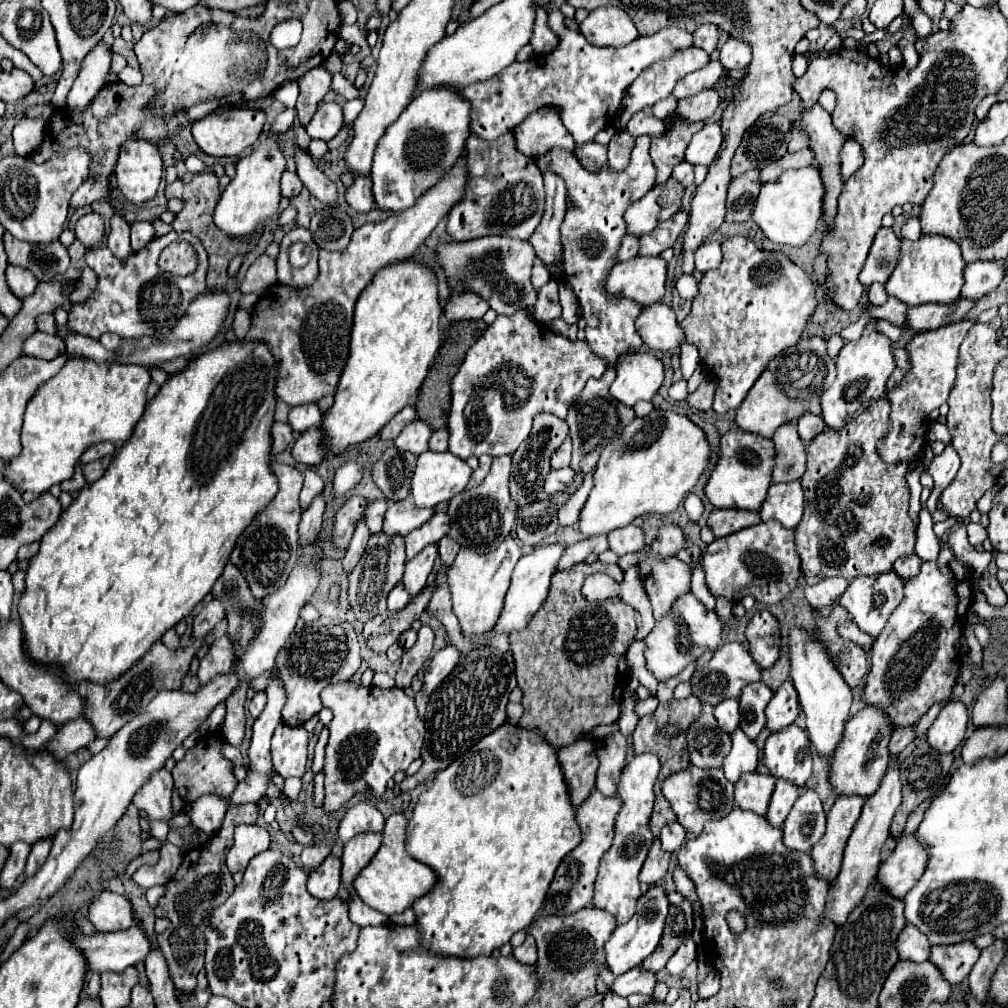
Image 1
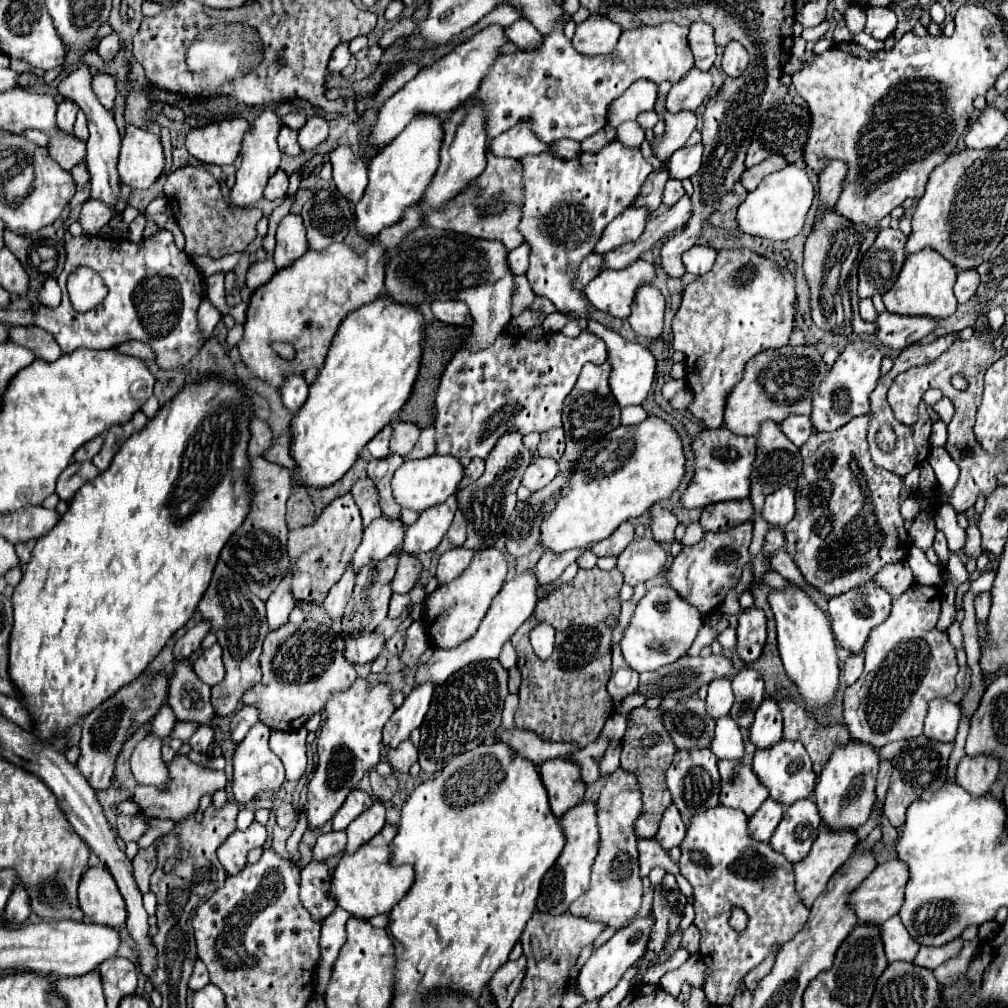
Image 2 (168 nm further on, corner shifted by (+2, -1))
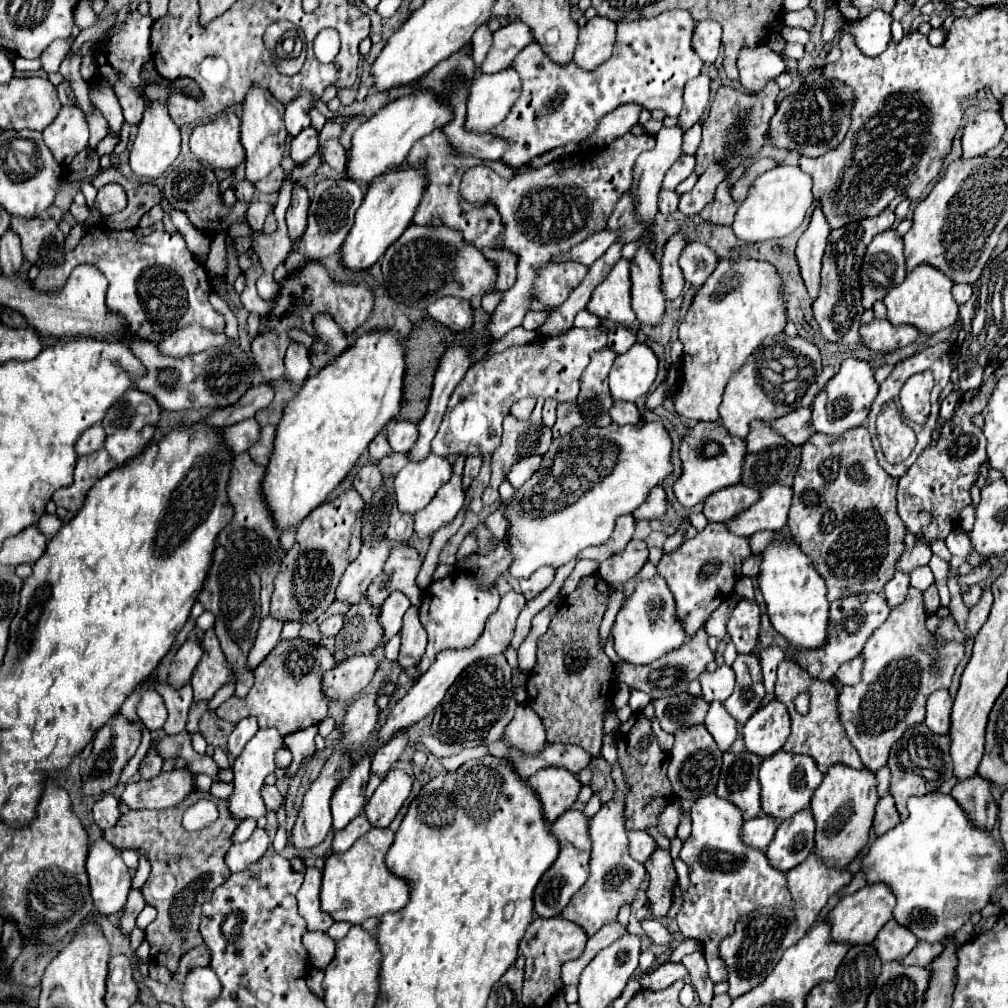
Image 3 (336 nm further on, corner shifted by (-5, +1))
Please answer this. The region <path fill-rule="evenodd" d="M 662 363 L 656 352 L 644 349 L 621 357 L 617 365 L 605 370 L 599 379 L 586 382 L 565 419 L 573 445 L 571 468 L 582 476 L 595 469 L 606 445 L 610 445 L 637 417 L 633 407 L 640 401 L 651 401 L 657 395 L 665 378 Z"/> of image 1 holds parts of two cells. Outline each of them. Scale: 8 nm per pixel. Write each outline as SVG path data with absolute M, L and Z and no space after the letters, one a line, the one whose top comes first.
M646 349L621 357L615 365L617 376L614 383L610 385L610 394L629 407L634 407L640 401L651 401L657 395L665 378L665 369L662 363L656 352Z
M611 367L605 370L599 379L586 382L565 419L573 445L571 468L579 471L582 476L595 469L606 445L610 445L610 442L622 434L626 426L637 417L633 407L625 406L610 394L610 385L614 383L616 376L615 367Z

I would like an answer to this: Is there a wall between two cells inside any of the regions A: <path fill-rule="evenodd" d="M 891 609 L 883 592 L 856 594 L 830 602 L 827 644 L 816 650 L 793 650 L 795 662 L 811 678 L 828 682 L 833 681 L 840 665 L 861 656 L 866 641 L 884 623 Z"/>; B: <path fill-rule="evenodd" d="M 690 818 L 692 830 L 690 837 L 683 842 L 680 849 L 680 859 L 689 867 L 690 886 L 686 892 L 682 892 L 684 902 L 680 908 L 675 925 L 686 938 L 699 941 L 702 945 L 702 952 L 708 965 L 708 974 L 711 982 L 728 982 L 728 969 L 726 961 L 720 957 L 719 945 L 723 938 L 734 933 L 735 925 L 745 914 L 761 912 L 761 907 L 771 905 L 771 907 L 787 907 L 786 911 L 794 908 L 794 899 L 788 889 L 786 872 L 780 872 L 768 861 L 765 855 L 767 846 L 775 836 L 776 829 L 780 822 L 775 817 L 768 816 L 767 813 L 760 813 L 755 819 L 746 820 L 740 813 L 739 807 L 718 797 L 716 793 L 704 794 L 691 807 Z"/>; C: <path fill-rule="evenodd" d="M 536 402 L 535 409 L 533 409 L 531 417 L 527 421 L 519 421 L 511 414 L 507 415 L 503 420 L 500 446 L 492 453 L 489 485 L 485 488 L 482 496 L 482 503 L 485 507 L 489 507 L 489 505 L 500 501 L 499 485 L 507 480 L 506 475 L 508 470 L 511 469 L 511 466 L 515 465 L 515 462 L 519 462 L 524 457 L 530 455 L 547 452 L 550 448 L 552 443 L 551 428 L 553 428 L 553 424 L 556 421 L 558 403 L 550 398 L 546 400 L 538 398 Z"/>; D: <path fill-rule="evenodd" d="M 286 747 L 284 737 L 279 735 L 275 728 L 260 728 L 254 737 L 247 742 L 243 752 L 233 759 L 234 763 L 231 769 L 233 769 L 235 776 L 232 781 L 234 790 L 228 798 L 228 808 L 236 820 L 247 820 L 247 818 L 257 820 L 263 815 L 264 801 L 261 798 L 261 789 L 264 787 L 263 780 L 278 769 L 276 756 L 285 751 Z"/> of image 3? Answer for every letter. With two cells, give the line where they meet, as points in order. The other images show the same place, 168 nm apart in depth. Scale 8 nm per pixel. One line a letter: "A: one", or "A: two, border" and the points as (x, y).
A: one
B: two, border (745, 819), (740, 829), (742, 840), (763, 852)
C: two, border (544, 400), (541, 406), (541, 421), (550, 429)
D: one

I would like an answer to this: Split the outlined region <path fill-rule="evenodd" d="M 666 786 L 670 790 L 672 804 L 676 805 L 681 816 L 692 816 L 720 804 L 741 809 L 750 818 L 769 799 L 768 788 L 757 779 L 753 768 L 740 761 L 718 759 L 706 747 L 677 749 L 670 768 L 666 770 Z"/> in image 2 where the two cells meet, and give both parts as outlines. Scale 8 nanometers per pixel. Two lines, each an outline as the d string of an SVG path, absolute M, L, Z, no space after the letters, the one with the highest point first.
M706 747L677 749L670 768L666 770L666 786L671 793L672 804L675 804L682 815L692 816L706 809L719 805L720 775L718 758Z
M719 759L718 771L720 805L741 809L750 818L762 803L769 799L768 788L757 779L757 775L750 766L740 761Z

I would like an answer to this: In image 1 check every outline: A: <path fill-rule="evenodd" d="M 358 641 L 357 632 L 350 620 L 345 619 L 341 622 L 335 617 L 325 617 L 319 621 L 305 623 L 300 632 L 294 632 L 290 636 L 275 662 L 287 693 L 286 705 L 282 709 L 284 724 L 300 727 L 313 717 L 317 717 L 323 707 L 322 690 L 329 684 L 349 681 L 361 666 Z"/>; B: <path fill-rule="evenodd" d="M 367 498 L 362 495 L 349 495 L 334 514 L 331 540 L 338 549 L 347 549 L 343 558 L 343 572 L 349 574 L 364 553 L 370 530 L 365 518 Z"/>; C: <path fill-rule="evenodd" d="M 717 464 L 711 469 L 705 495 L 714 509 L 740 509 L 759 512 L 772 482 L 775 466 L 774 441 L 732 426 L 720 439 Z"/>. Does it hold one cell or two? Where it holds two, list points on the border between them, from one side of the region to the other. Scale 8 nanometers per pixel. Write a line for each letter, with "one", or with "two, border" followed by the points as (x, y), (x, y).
A: one
B: two, border (363, 515), (355, 524), (352, 535), (347, 543), (347, 548)
C: one

